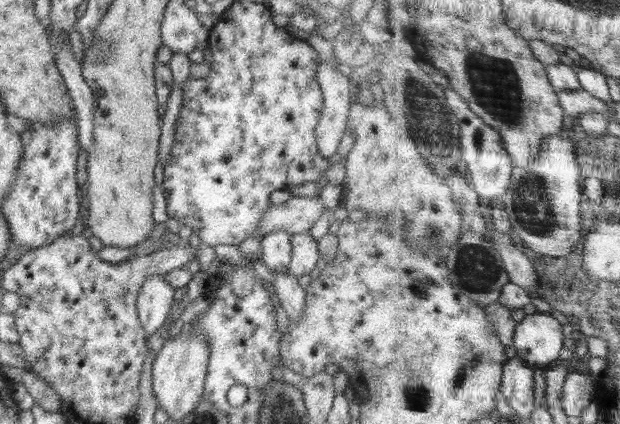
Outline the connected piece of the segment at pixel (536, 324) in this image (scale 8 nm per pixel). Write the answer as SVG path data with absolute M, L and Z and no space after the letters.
M551 312L526 316L518 324L514 342L517 356L538 367L558 364L566 347L563 324Z

